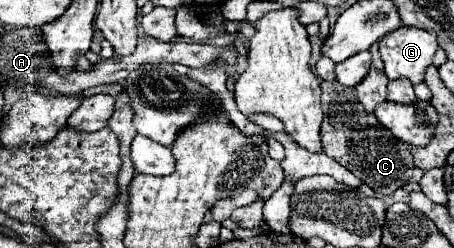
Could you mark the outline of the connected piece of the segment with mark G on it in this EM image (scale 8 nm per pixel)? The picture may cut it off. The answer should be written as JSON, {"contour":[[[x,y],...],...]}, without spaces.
{"contour":[[[400,26],[396,32],[382,36],[378,48],[390,80],[406,78],[412,84],[418,84],[424,80],[424,72],[432,64],[438,42],[422,28]]]}

